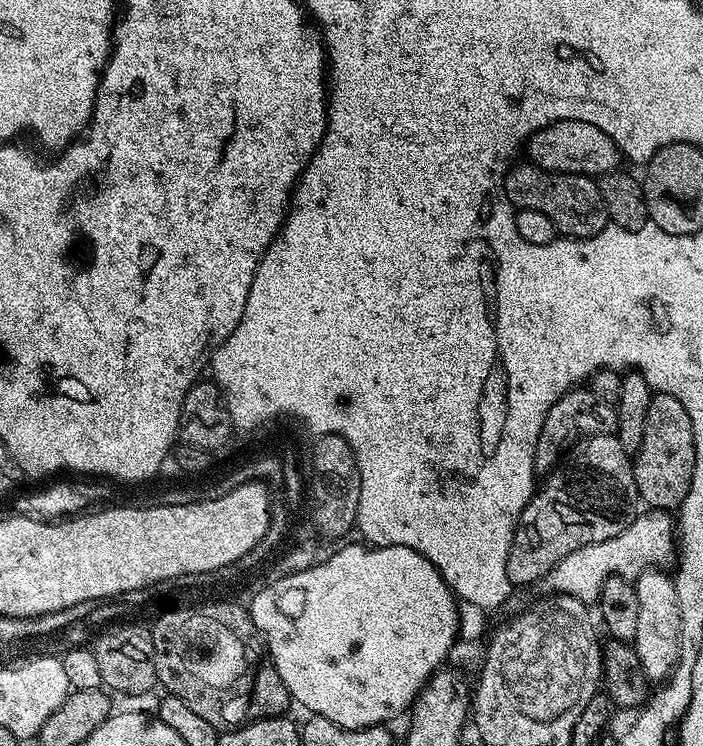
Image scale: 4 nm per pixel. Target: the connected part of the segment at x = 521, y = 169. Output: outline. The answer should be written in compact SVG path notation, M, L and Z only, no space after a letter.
M531 162L509 167L504 173L504 192L517 209L538 210L551 218L557 233L564 238L588 240L609 227L608 211L599 183L590 176L571 176L565 172L547 172Z

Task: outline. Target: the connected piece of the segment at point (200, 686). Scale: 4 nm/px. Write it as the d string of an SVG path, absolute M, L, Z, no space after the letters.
M209 602L207 604L202 604L202 609L197 612L178 612L176 615L170 615L165 617L156 616L154 622L156 625L151 625L150 631L152 634L152 649L154 649L154 666L156 667L156 679L158 681L159 687L165 693L171 694L173 696L177 696L178 698L182 698L182 702L186 702L186 706L190 706L190 710L194 710L194 714L199 714L201 718L206 718L206 722L210 722L210 726L214 726L217 730L233 730L238 727L241 727L246 724L252 723L253 720L262 720L265 716L279 716L281 714L287 713L289 710L288 704L290 705L290 697L288 695L288 691L286 690L286 686L282 682L282 678L278 678L278 674L276 673L276 668L272 665L271 660L268 658L268 653L266 651L265 645L262 643L261 637L258 635L256 631L256 627L254 626L254 622L252 621L252 617L250 615L249 609L245 607L243 603L240 602Z

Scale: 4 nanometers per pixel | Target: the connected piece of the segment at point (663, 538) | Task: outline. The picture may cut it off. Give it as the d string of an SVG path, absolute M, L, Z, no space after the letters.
M644 510L614 538L606 538L597 544L587 544L562 558L544 575L542 587L545 593L573 596L585 602L599 601L600 591L611 576L635 581L648 569L667 569L667 564L677 559L678 536L674 531L674 520L664 510Z

